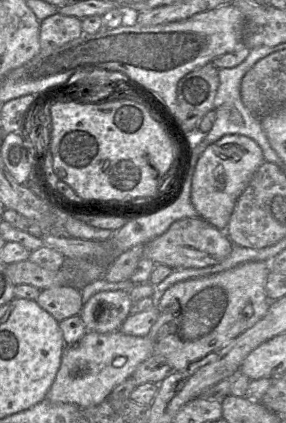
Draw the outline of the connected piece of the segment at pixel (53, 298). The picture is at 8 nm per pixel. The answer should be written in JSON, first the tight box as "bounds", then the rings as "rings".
{"bounds":[36,287,83,322],"rings":[[[72,287],[41,290],[36,302],[58,322],[79,316],[83,308],[81,291]]]}

